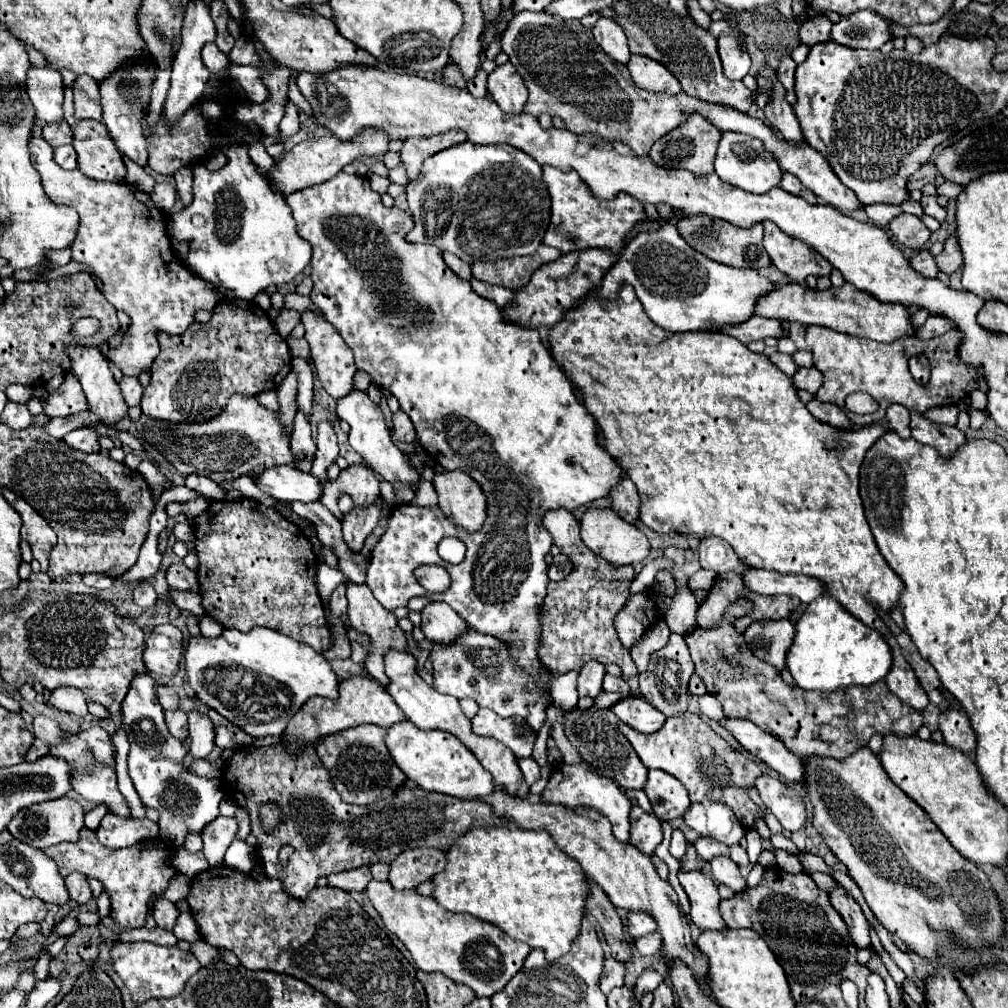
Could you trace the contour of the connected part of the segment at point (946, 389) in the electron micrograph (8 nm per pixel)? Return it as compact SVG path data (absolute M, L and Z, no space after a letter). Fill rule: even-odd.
M809 325L805 329L805 341L809 345L809 351L813 353L815 367L823 373L823 385L815 393L815 397L821 399L821 401L833 401L835 405L839 405L853 425L879 423L885 417L885 409L889 405L901 403L913 413L913 417L911 417L911 435L919 443L935 447L943 457L951 457L955 453L955 449L965 443L965 435L957 427L949 427L949 425L939 427L939 425L929 423L921 415L929 407L957 405L961 399L969 397L969 393L973 389L987 391L987 385L981 379L981 375L977 373L977 369L971 367L971 365L965 365L957 357L957 347L959 347L959 341L961 341L961 335L959 335L957 329L951 329L945 335L935 337L931 341L919 341L913 335L905 335L901 339L893 341L893 343L877 343L877 341L871 341L871 339L865 339L865 337L853 337L853 335L837 333L837 331L827 329L827 327ZM913 355L929 357L929 363L931 363L929 385L919 385L911 377L907 361ZM855 391L865 391L865 393L873 395L875 401L879 403L879 409L871 415L851 413L845 407L845 397L849 393L855 393Z

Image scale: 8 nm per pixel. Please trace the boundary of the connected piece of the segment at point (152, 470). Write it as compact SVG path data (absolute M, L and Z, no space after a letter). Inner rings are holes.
M143 460L139 467L137 468L137 472L143 475L145 481L149 486L153 484L158 484L163 487L163 489L169 489L171 487L171 483L161 474L158 468L152 465L148 460Z

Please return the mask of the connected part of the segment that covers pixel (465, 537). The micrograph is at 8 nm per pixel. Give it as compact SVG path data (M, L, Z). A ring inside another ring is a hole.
M337 173L333 179L321 183L321 185L313 185L309 189L301 189L297 193L291 193L289 197L285 197L287 205L291 207L293 211L293 217L297 221L297 227L299 227L299 235L309 241L311 249L313 249L313 259L311 259L311 279L313 279L313 291L311 291L311 301L315 303L315 307L323 313L323 317L341 333L341 337L345 339L345 343L349 345L349 349L353 351L355 355L355 365L359 371L365 371L379 387L387 389L391 395L397 397L399 405L401 405L401 411L409 415L409 419L413 421L415 425L415 431L417 431L417 439L419 443L429 451L429 455L439 463L443 465L443 469L447 471L463 471L463 473L469 473L473 475L473 479L485 489L487 493L487 499L489 499L489 517L487 517L487 523L481 531L475 531L475 533L469 533L469 531L463 531L459 529L457 525L453 525L451 521L447 521L445 513L439 509L439 507L417 507L417 505L397 505L391 513L391 517L387 519L387 529L385 533L381 535L379 543L375 545L373 549L373 555L371 555L371 563L369 563L369 569L367 569L367 585L369 589L373 591L375 599L385 607L385 609L395 609L395 607L403 607L407 605L407 601L411 597L419 597L421 595L421 585L415 581L413 577L413 569L423 565L423 563L435 563L435 565L443 565L449 575L451 575L451 587L445 591L445 593L427 593L423 597L427 599L433 599L433 601L445 601L449 603L465 621L469 627L481 631L481 633L489 633L489 635L495 635L495 637L501 637L505 643L509 643L511 647L511 655L519 661L519 665L523 665L523 669L531 675L537 675L541 663L539 663L539 657L537 657L537 637L539 637L539 631L541 631L541 625L539 625L539 619L537 619L537 613L541 609L541 603L543 603L543 597L545 597L545 589L547 589L547 583L549 583L549 577L547 577L547 563L545 563L545 555L549 553L551 545L553 545L553 539L551 535L543 529L541 525L541 519L545 515L547 509L555 509L555 507L565 507L565 509L575 509L575 507L581 507L585 503L591 503L595 499L601 499L605 495L609 495L609 491L621 481L621 467L613 461L613 457L597 443L597 437L595 437L595 421L591 417L591 413L577 401L577 397L573 395L573 385L571 381L565 377L565 373L561 371L561 367L553 361L551 353L547 351L547 347L541 343L541 337L537 333L537 329L525 329L523 325L509 325L509 321L505 321L505 317L501 317L501 307L495 305L493 301L489 299L483 299L481 295L477 295L473 289L471 289L471 283L457 277L443 261L441 257L441 249L433 247L433 245L419 245L419 243L409 243L405 237L407 233L413 229L413 219L393 207L393 209L387 209L383 207L381 203L381 197L371 191L369 187L369 179L367 177L359 177L359 175L347 175L347 173ZM445 537L455 537L459 541L465 543L467 547L467 553L465 553L465 559L457 565L451 565L447 561L443 561L437 553L437 545ZM487 593L487 603L467 603L467 601L473 601L473 599L481 599L483 595Z

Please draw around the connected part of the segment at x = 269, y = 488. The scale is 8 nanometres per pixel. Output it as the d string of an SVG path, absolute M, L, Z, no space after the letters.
M279 465L265 469L253 477L255 485L273 499L291 503L291 501L317 501L321 497L321 487L315 477L295 469L293 465Z

